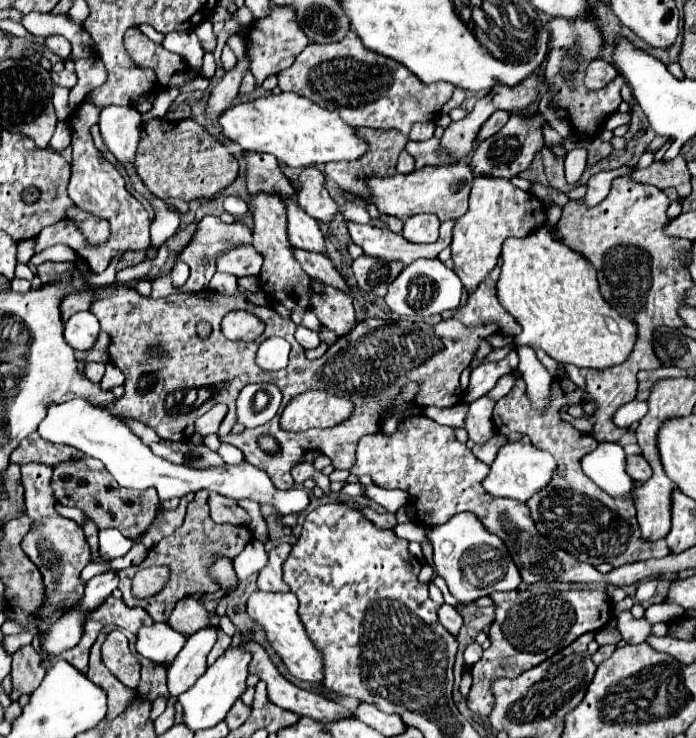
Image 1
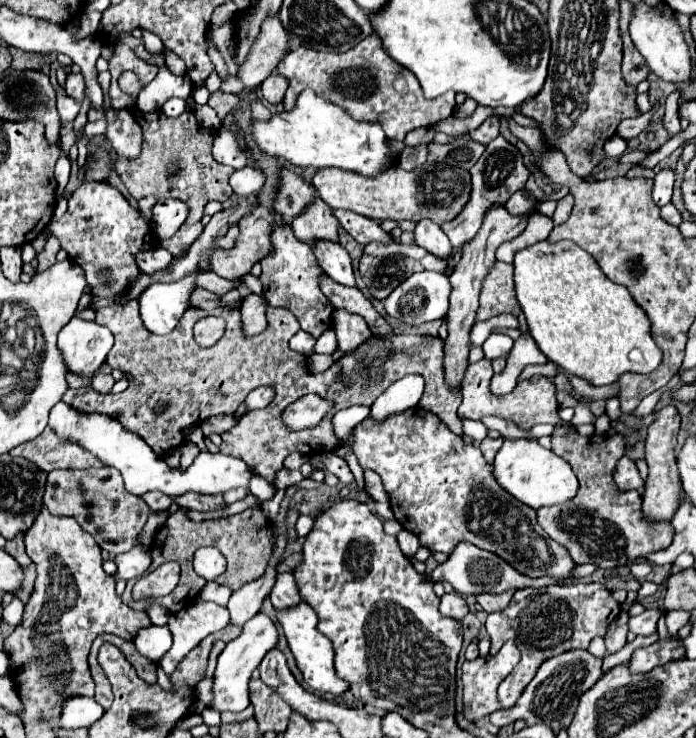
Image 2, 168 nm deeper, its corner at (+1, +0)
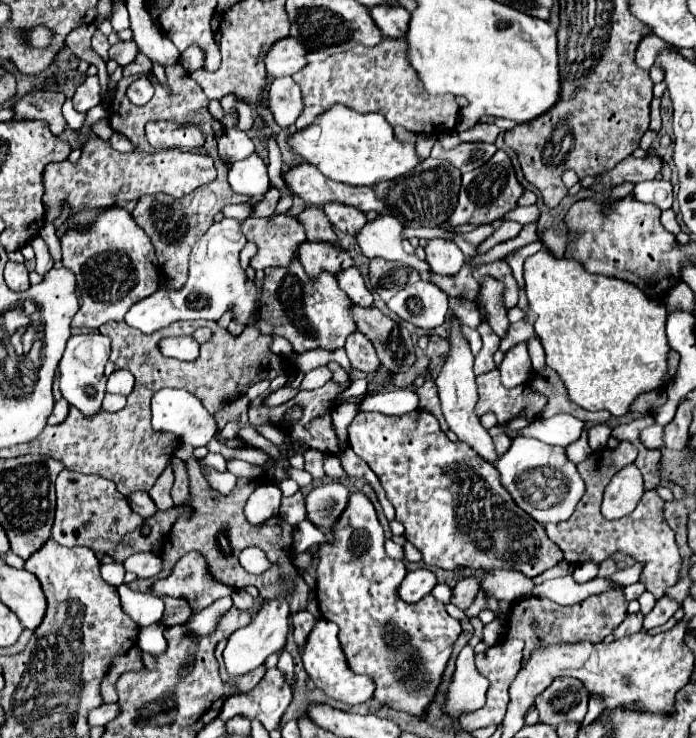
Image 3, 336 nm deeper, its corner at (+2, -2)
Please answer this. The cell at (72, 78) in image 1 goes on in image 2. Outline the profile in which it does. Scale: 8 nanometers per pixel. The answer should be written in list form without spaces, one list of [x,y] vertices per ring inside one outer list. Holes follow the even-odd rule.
[[[70,73],[66,81],[66,93],[68,97],[82,101],[84,99],[84,77],[80,73]]]

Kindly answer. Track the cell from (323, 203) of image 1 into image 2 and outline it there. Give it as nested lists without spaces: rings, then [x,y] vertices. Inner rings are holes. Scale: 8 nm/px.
[[[320,197],[292,221],[292,229],[298,241],[306,245],[314,245],[314,241],[338,243],[338,219],[334,219],[332,209]]]

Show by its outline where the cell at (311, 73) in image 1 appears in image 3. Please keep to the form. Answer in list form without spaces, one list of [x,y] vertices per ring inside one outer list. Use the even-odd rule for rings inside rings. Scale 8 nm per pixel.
[[[385,37],[379,45],[369,49],[355,49],[331,55],[327,59],[307,59],[307,65],[293,75],[293,81],[301,87],[303,111],[295,121],[295,127],[307,127],[317,113],[333,103],[343,103],[357,113],[381,113],[391,127],[405,127],[417,135],[441,135],[455,129],[459,119],[459,105],[453,95],[429,95],[423,89],[421,79],[405,59],[405,41]]]

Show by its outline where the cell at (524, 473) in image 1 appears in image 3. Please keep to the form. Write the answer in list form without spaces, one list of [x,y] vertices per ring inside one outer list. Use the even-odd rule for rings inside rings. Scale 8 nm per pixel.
[[[515,437],[509,451],[495,461],[495,467],[501,475],[503,487],[511,493],[513,501],[541,525],[569,519],[585,491],[575,463],[565,457],[565,449],[547,445],[539,439]]]

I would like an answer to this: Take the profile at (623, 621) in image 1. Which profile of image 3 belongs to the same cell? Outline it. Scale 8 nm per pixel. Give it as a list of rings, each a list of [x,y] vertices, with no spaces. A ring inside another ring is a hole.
[[[663,597],[663,599],[659,599],[659,601],[655,603],[653,611],[647,613],[645,619],[643,619],[643,627],[645,627],[645,631],[651,629],[651,627],[659,627],[659,625],[663,625],[665,621],[669,621],[677,609],[679,609],[679,603],[673,601],[671,597]]]

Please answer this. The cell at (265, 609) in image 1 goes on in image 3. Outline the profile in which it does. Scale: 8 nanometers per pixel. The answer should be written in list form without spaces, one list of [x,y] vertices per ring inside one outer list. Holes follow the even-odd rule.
[[[317,619],[315,627],[311,629],[311,633],[307,635],[305,645],[299,649],[299,655],[303,659],[303,667],[309,675],[309,679],[321,689],[325,691],[325,695],[355,705],[355,703],[363,703],[367,699],[373,697],[373,681],[367,675],[355,675],[349,671],[347,663],[345,663],[345,655],[341,651],[341,645],[337,641],[337,625],[325,619]]]

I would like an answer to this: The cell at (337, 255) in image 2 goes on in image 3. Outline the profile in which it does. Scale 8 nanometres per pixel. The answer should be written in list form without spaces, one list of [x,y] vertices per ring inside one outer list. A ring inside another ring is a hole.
[[[351,265],[351,267],[347,267],[347,269],[341,269],[341,271],[337,273],[337,283],[339,283],[339,287],[347,293],[347,297],[349,297],[353,303],[363,305],[363,307],[369,307],[369,305],[373,303],[373,297],[371,297],[371,293],[367,291],[365,281],[363,281],[363,277],[361,277],[361,273],[357,271],[355,265]]]

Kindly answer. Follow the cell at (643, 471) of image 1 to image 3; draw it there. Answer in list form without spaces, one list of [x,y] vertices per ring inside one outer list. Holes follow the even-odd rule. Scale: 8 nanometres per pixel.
[[[627,465],[617,471],[605,487],[601,505],[605,519],[621,519],[629,515],[637,507],[643,493],[643,477],[635,465]]]

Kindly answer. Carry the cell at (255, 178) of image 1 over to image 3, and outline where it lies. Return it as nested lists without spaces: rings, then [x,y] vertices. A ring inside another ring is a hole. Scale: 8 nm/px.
[[[307,205],[299,215],[297,221],[305,227],[305,235],[309,241],[313,239],[321,239],[321,241],[331,241],[337,243],[337,235],[329,223],[329,219],[325,219],[325,213],[321,207],[315,205]]]

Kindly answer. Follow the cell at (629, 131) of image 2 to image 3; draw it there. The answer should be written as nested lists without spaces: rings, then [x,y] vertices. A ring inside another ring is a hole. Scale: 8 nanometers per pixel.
[[[654,97],[650,104],[650,124],[649,129],[659,131],[662,126],[661,119],[661,98]]]

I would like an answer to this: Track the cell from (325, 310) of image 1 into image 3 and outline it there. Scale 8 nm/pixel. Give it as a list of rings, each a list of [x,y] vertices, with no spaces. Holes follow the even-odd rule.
[[[355,331],[355,333],[351,333],[347,337],[345,351],[347,351],[347,357],[349,357],[351,365],[355,369],[363,371],[363,373],[373,373],[379,367],[379,359],[375,355],[375,347],[361,331]]]

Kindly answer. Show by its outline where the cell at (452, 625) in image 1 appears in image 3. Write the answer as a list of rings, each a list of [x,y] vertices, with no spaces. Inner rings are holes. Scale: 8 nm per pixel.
[[[463,579],[463,581],[459,581],[457,583],[457,587],[453,589],[453,597],[451,597],[451,603],[455,605],[455,607],[459,607],[461,611],[467,611],[469,609],[469,605],[473,603],[473,597],[477,595],[477,591],[479,591],[479,585],[477,583],[473,583],[473,579]]]

